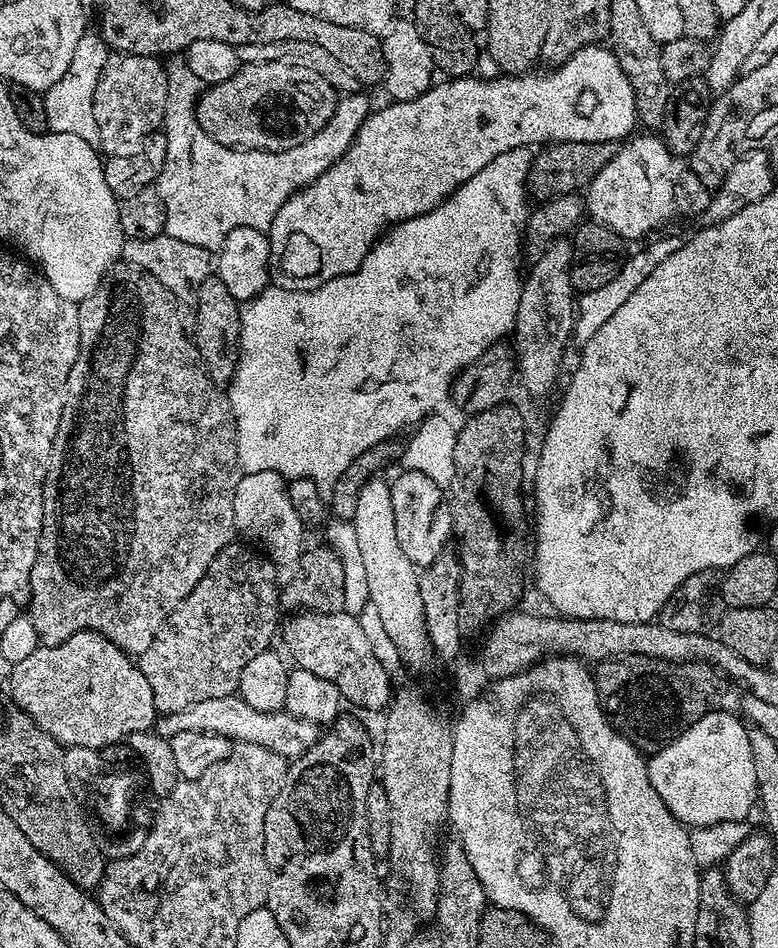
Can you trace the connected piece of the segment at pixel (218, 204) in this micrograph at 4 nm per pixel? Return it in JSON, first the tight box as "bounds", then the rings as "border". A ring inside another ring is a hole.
{"bounds":[154,58,374,250],"border":[[[172,58],[167,61],[166,71],[168,74],[168,101],[162,125],[166,138],[166,162],[160,171],[159,180],[154,185],[166,210],[164,231],[167,235],[178,238],[182,242],[190,242],[194,246],[209,250],[219,249],[224,236],[230,234],[238,226],[267,230],[274,222],[278,210],[295,192],[317,180],[327,168],[334,166],[334,162],[338,162],[338,158],[342,158],[342,154],[346,154],[346,150],[354,142],[362,122],[374,108],[374,104],[371,104],[364,94],[344,94],[337,99],[336,109],[330,122],[326,122],[326,126],[322,126],[322,130],[318,130],[318,134],[314,134],[314,138],[306,138],[306,142],[302,142],[290,152],[228,148],[211,137],[199,124],[196,109],[202,85],[194,74],[194,70],[190,70],[190,66],[183,59]]]}

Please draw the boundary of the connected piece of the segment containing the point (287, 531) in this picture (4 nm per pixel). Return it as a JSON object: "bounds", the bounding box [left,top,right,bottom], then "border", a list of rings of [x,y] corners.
{"bounds":[234,470,306,566],"border":[[[274,470],[245,471],[236,481],[234,490],[234,522],[241,537],[249,536],[261,544],[269,560],[279,566],[284,560],[293,560],[296,551],[306,541],[306,525],[298,518],[294,502],[290,502],[285,477]]]}

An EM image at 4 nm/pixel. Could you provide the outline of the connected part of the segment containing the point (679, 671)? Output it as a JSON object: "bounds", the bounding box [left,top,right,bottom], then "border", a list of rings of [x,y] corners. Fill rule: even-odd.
{"bounds":[594,656,726,754],"border":[[[616,656],[612,659],[601,660],[595,665],[594,675],[596,678],[596,689],[598,690],[600,705],[604,713],[608,715],[609,722],[611,722],[613,728],[615,728],[617,732],[621,732],[631,744],[636,745],[641,753],[644,754],[660,751],[660,749],[666,747],[671,740],[677,740],[683,732],[689,731],[692,724],[698,722],[707,712],[717,711],[717,709],[721,707],[720,695],[723,694],[724,683],[726,683],[725,677],[709,663],[704,663],[702,661],[666,661],[648,656]]]}

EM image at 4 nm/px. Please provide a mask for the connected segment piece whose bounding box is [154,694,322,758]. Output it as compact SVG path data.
M238 694L222 698L206 698L206 702L194 702L186 706L186 710L165 712L157 719L154 731L159 736L174 737L186 730L208 732L211 736L224 736L230 742L241 744L257 744L266 746L266 750L274 750L285 758L301 756L310 746L320 741L321 725L310 722L306 718L291 716L287 710L279 712L263 712L250 706Z

